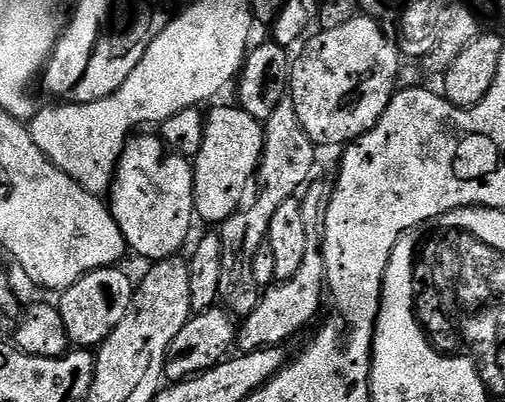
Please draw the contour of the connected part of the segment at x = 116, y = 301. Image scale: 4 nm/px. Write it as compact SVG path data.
M111 266L89 272L88 275L79 278L71 288L65 289L61 293L57 306L60 310L60 318L64 318L64 327L68 330L71 345L82 350L97 349L106 341L108 334L112 334L112 330L116 330L116 326L120 326L120 318L124 318L124 314L128 314L128 306L134 297L136 284L133 279L130 281L128 273L121 272L120 269L121 267Z

